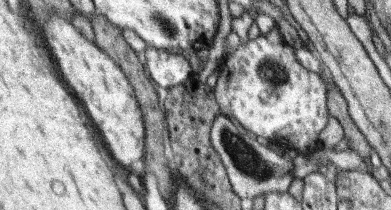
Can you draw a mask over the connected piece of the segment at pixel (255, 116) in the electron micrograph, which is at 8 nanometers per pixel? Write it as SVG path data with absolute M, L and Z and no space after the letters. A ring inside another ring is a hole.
M277 28L254 40L240 43L236 50L225 54L218 64L218 81L213 88L213 96L220 107L220 113L240 124L255 137L261 136L268 141L284 140L293 147L293 153L311 153L320 146L320 135L329 124L328 86L314 73L314 68L306 68L298 60L298 48L286 40L286 32Z

